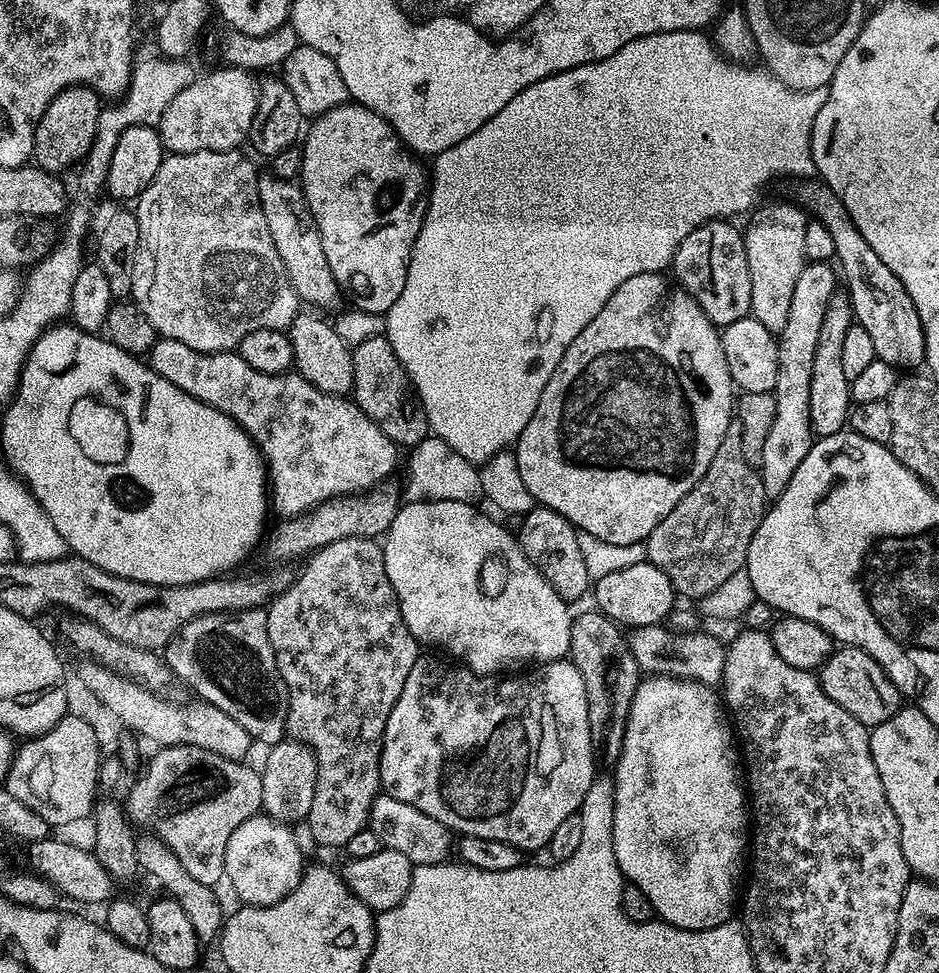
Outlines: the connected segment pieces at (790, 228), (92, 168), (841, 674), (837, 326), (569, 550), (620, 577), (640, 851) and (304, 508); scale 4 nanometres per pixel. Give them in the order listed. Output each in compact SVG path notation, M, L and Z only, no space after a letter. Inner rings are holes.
M789 202L768 204L765 208L757 207L750 219L752 221L749 222L748 229L745 227L742 232L750 272L750 314L762 326L766 326L766 330L779 334L786 326L786 317L790 314L794 282L798 282L798 274L806 263L804 243L810 217L803 208Z
M154 56L133 65L131 82L124 95L113 104L103 107L98 118L98 129L95 131L95 140L87 155L81 161L78 173L69 173L63 179L65 191L69 197L69 205L65 217L72 220L72 236L80 236L80 241L87 243L90 230L90 222L94 216L94 206L98 198L98 191L102 192L107 185L110 162L114 156L114 149L122 134L130 126L146 125L155 127L159 125L162 114L166 112L170 102L174 100L186 88L193 84L196 73L186 60L170 60L167 57Z
M837 647L819 668L818 681L826 698L838 702L838 706L842 706L846 714L858 718L858 722L862 722L869 730L886 722L902 707L900 691L892 685L890 678L881 668L873 665L870 654L860 648Z
M837 290L826 302L818 342L814 346L814 366L810 366L810 426L817 437L834 436L848 423L850 411L850 382L842 374L842 345L846 330L854 322L852 303L847 291Z
M533 506L529 512L523 513L521 520L524 521L520 524L520 532L515 533L516 542L534 570L538 570L538 574L565 602L582 599L584 591L587 588L589 591L590 577L585 560L586 550L577 528L569 520L562 518L562 514L539 506Z
M647 562L634 563L599 577L595 581L594 592L595 588L595 607L598 611L603 616L607 616L613 624L628 630L645 628L651 624L663 625L674 609L674 603L672 603L674 593L670 578L666 578L666 574L658 570L658 566Z
M649 675L647 678L641 679L638 687L636 687L636 693L634 698L630 702L630 714L628 715L628 721L626 722L626 730L624 731L624 737L622 738L622 750L620 751L620 756L616 759L614 765L614 771L616 771L616 784L611 785L610 795L612 797L612 802L614 806L614 830L612 831L612 846L614 852L614 858L616 859L617 865L620 868L620 875L624 877L627 883L633 884L638 888L638 890L646 896L650 902L653 913L663 923L670 924L674 928L681 928L684 932L701 932L702 930L710 930L711 928L717 928L723 924L729 923L733 919L732 907L737 907L738 904L738 888L736 892L736 883L740 880L740 859L745 859L746 856L746 837L750 832L750 812L746 807L746 792L742 787L742 776L738 771L738 752L734 747L734 732L731 727L726 723L726 712L722 707L722 700L719 695L716 696L715 691L709 690L705 685L694 684L691 681L680 681L675 680L669 676L653 676Z
M163 338L157 339L156 343L153 344L152 351L147 353L146 360L147 363L151 364L155 372L162 374L162 378L166 378L166 382L174 382L174 386L178 386L178 390L186 390L186 394L198 398L230 417L239 428L244 430L245 435L256 444L256 449L260 451L260 455L264 458L270 489L270 508L275 515L277 512L277 517L301 516L303 512L309 512L314 506L318 506L327 500L333 500L336 496L354 496L358 492L366 492L393 475L392 471L396 468L396 455L398 455L396 444L390 442L390 438L386 438L386 434L382 434L382 430L378 430L375 422L370 418L366 418L366 414L362 414L362 410L351 399L326 394L322 390L310 386L310 382L306 382L295 371L289 370L279 372L278 374L262 374L262 370L254 370L254 366L249 366L235 351L199 352L190 346L182 346L182 342L174 342L173 340L165 340Z

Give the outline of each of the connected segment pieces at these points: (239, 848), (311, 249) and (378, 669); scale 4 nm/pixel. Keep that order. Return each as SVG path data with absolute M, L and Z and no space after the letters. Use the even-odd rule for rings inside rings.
M251 816L230 838L224 847L224 876L226 884L236 891L239 903L253 908L265 908L282 902L298 886L304 875L306 861L296 846L296 836L287 823L270 816Z
M271 174L257 175L256 185L260 191L260 205L262 215L266 218L266 227L270 230L270 238L274 242L274 250L278 252L278 258L282 260L282 266L286 270L286 278L290 286L296 291L296 297L305 305L313 304L316 308L336 308L342 301L342 293L334 274L330 270L330 262L326 262L326 250L322 250L322 238L318 234L318 226L308 209L308 203L304 198L304 191L299 183L291 180L283 180Z
M367 536L358 538L342 538L338 542L330 542L322 546L317 552L311 553L307 557L305 566L301 572L295 573L292 585L277 596L271 604L267 605L266 630L268 631L268 646L271 659L276 659L278 679L286 693L286 711L284 714L284 731L293 740L298 740L317 758L323 758L316 765L316 781L314 782L313 798L306 817L308 832L320 844L325 844L328 848L343 849L345 844L350 842L354 834L358 834L366 828L370 806L374 798L381 791L380 787L380 741L384 739L384 727L390 718L390 710L394 702L398 702L398 694L406 682L406 674L410 674L410 666L421 655L421 645L410 634L410 630L404 625L404 619L400 613L400 607L396 601L394 590L390 586L390 578L386 578L386 566L384 565L383 547L375 539ZM343 756L349 756L356 760L356 764L351 764L348 760L340 760Z

